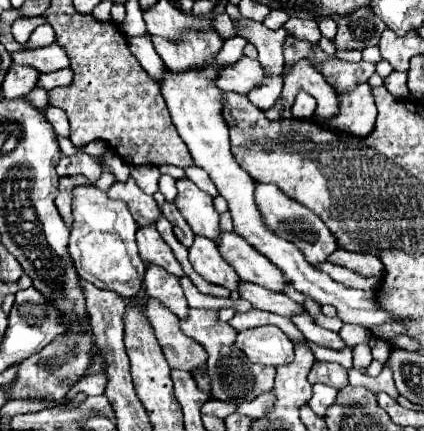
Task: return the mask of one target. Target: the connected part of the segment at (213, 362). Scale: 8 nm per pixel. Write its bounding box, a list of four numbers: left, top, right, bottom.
[180,309,274,401]

